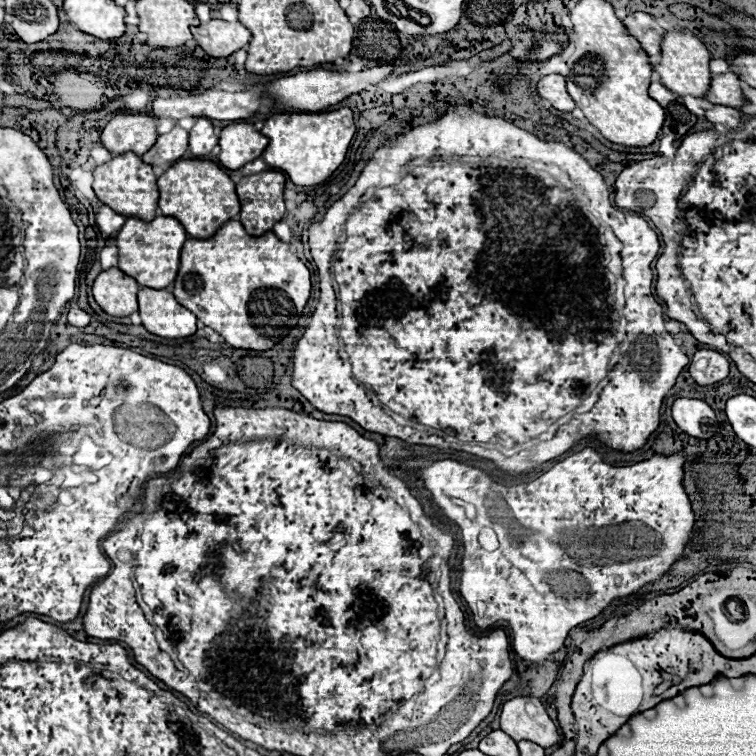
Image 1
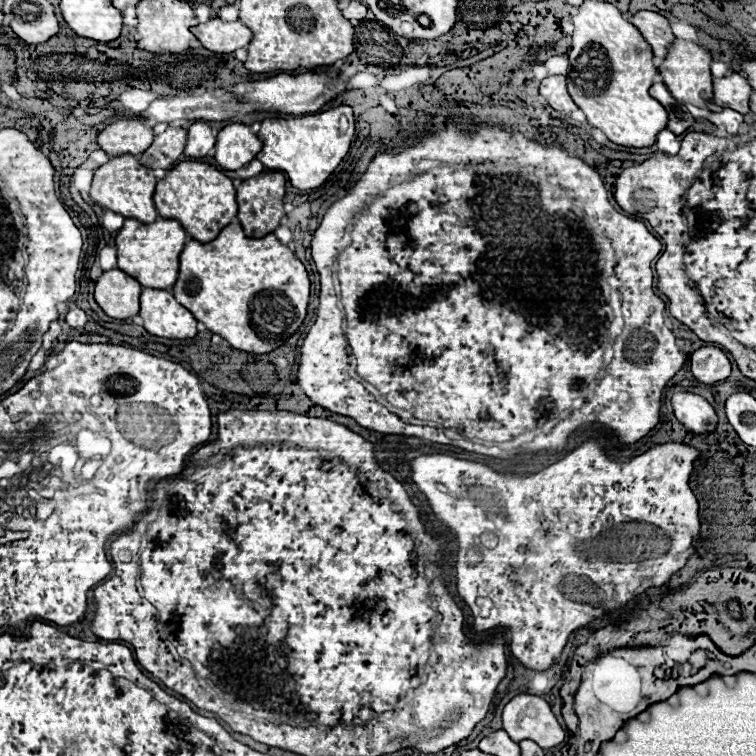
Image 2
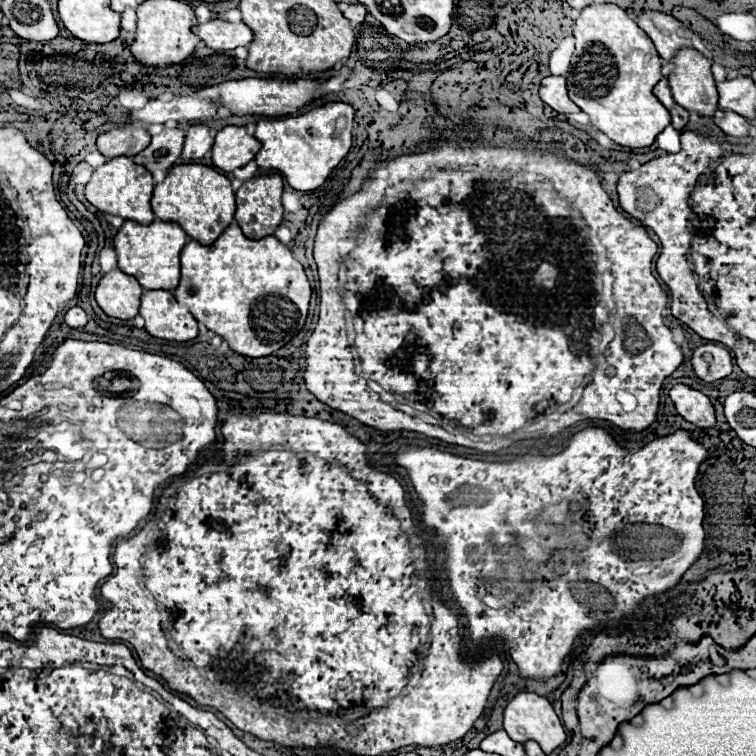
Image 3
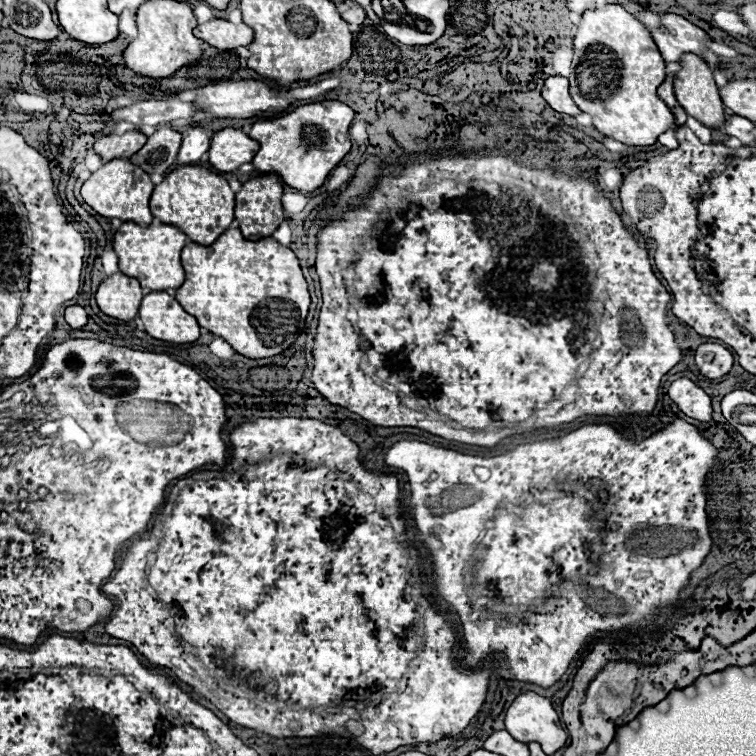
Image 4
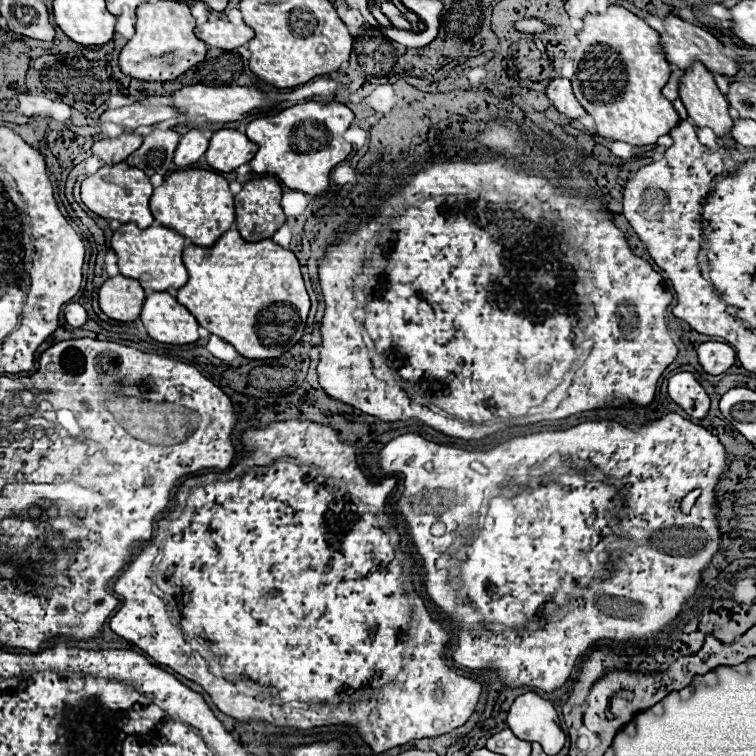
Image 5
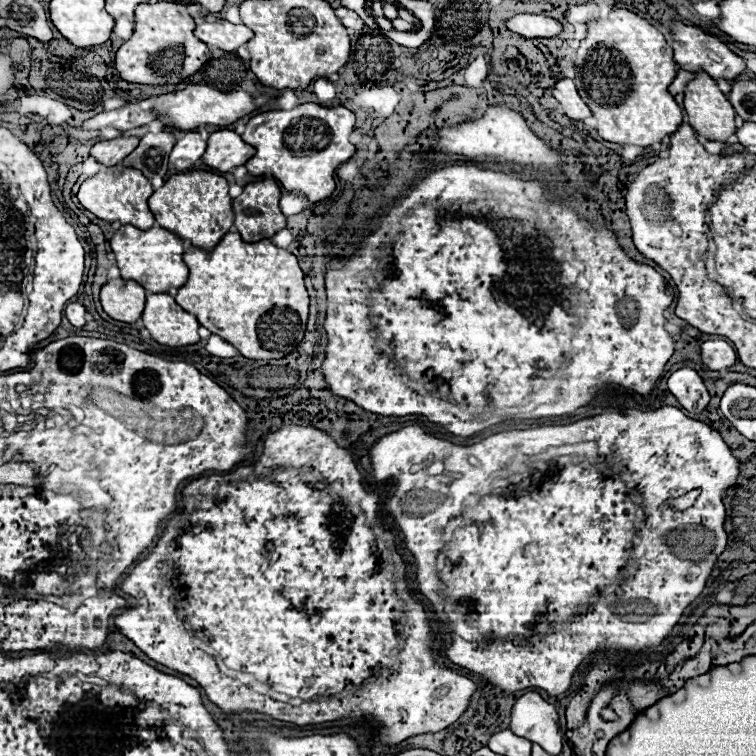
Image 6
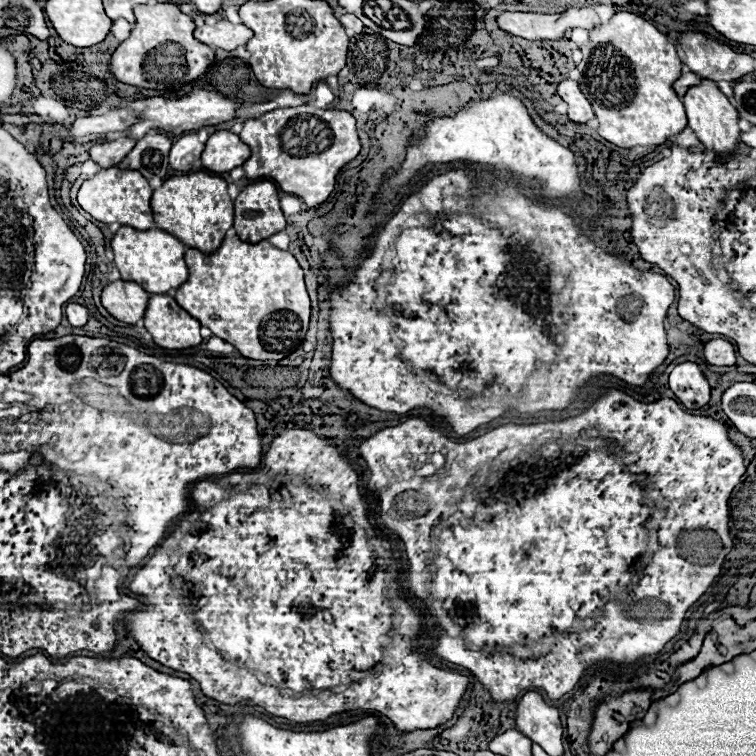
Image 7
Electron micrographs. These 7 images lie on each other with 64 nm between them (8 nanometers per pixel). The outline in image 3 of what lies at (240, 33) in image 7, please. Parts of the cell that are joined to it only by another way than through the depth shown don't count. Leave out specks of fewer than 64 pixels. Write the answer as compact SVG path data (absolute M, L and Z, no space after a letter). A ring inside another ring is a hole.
M216 18L206 24L194 26L192 32L200 40L204 40L208 48L214 48L214 50L234 50L238 46L248 46L252 42L252 30L242 22L232 24Z

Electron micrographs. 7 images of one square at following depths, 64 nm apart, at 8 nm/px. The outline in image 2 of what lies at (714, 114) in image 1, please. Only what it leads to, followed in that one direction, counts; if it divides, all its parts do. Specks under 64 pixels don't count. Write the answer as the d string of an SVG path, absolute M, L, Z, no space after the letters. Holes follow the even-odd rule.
M722 108L718 112L710 112L708 120L712 124L716 124L716 126L724 126L726 132L732 134L732 136L738 136L742 126L744 126L744 116L734 112L734 110L730 110L730 108Z

